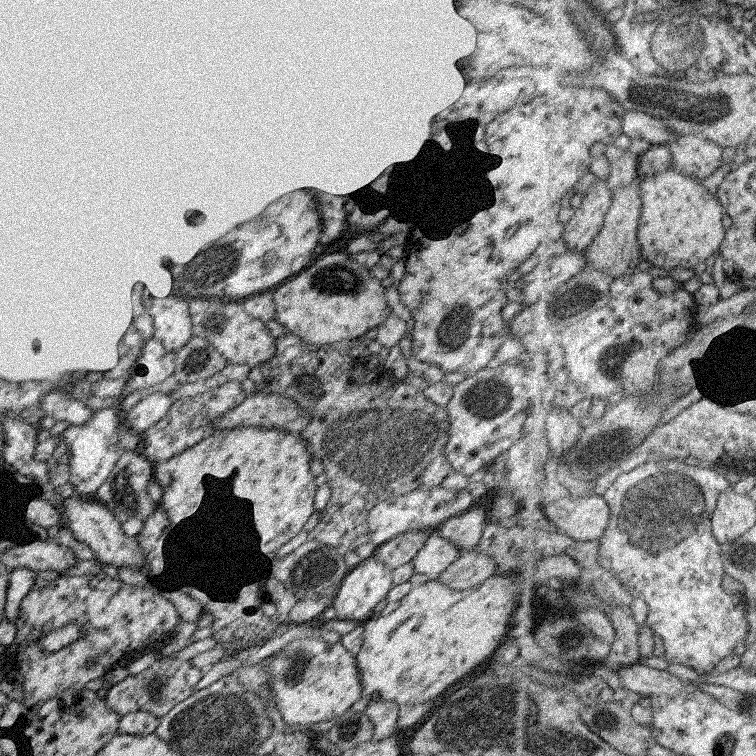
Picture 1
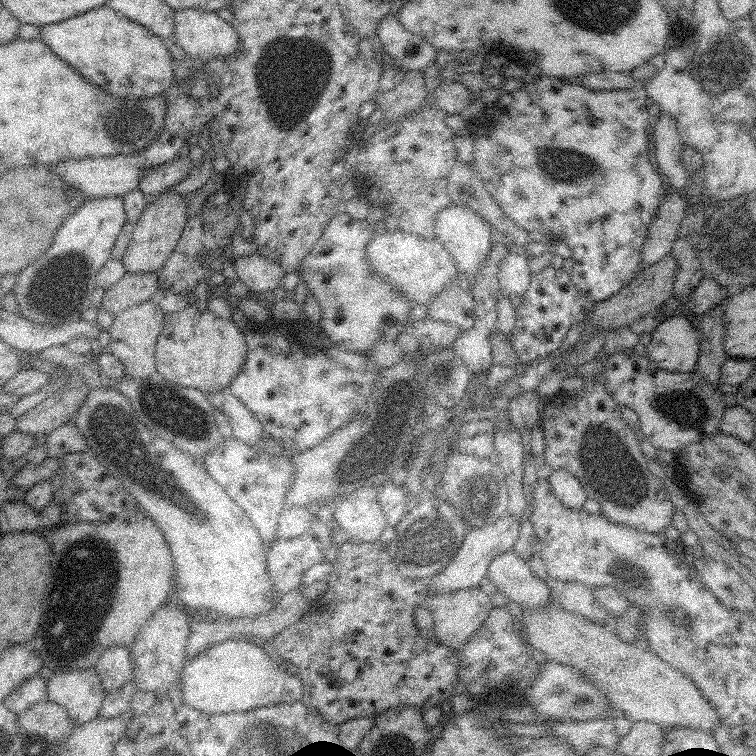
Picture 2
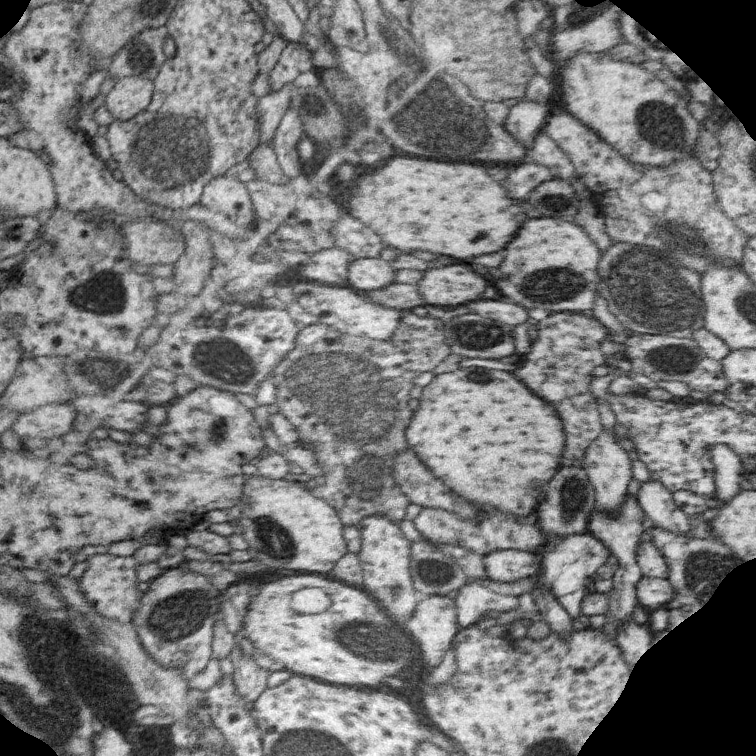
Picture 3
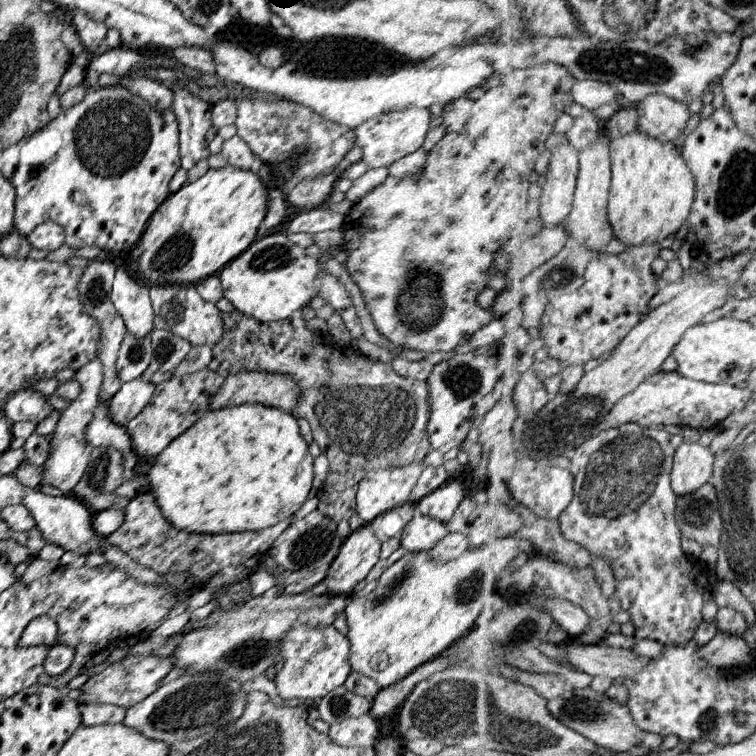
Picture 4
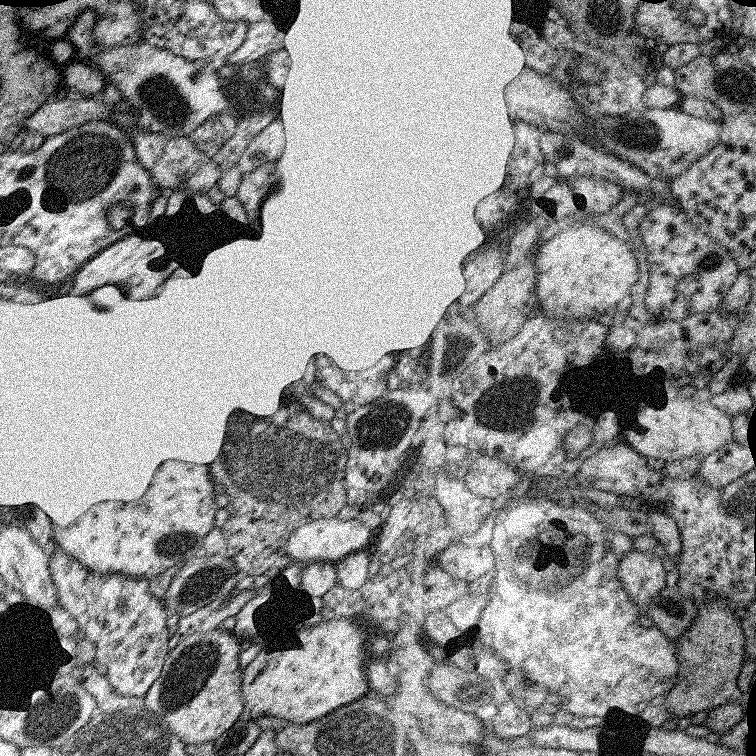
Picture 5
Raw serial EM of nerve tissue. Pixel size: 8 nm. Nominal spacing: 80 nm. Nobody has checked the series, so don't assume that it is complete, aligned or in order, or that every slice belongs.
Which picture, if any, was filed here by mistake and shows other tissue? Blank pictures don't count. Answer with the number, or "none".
2

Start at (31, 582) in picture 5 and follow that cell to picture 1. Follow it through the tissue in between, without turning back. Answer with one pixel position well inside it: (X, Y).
(90, 521)

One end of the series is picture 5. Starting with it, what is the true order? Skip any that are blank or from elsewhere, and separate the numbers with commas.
5, 3, 1, 4

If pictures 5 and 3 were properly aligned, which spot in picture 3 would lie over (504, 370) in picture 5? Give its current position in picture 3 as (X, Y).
(85, 325)

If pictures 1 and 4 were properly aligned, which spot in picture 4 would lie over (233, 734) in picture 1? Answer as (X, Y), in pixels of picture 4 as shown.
(221, 713)

